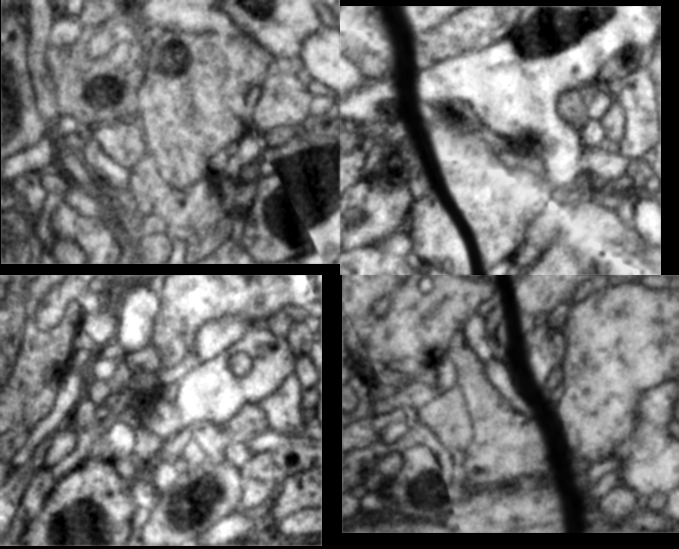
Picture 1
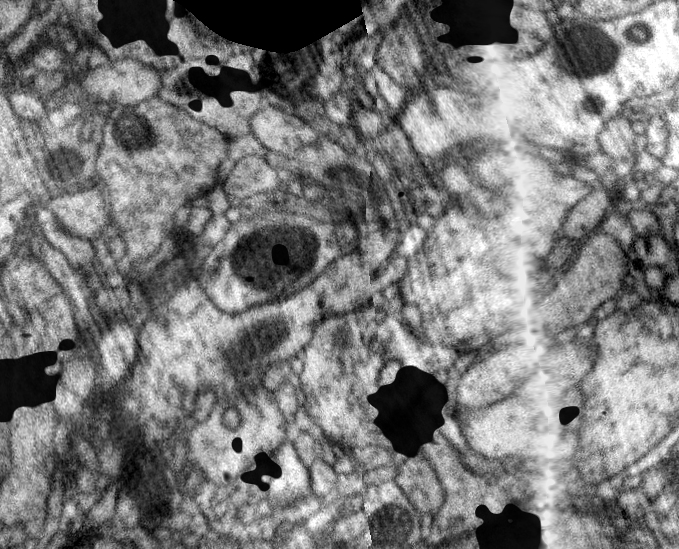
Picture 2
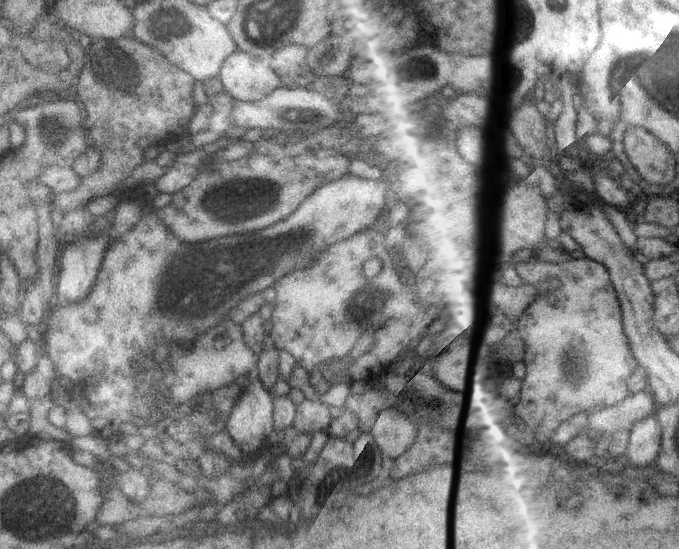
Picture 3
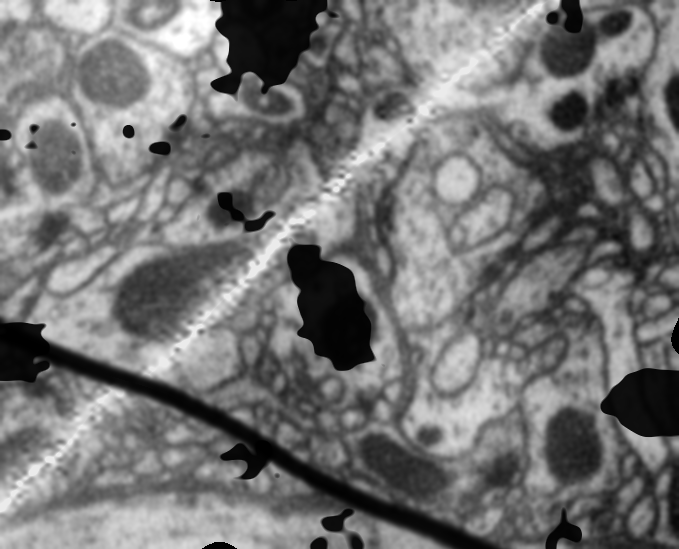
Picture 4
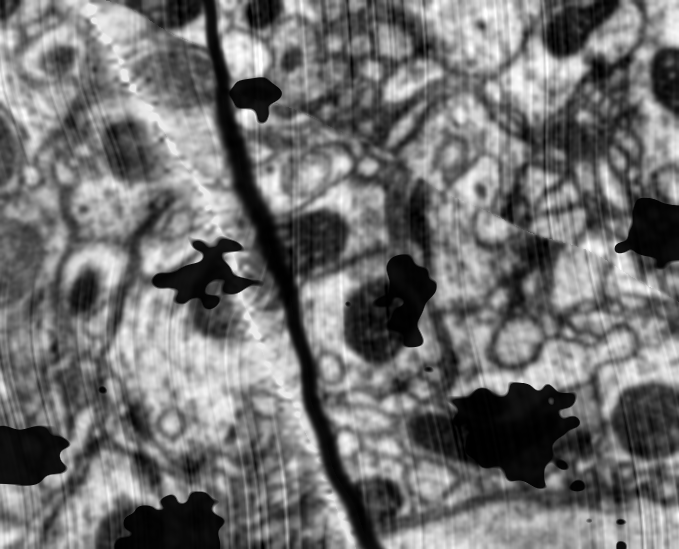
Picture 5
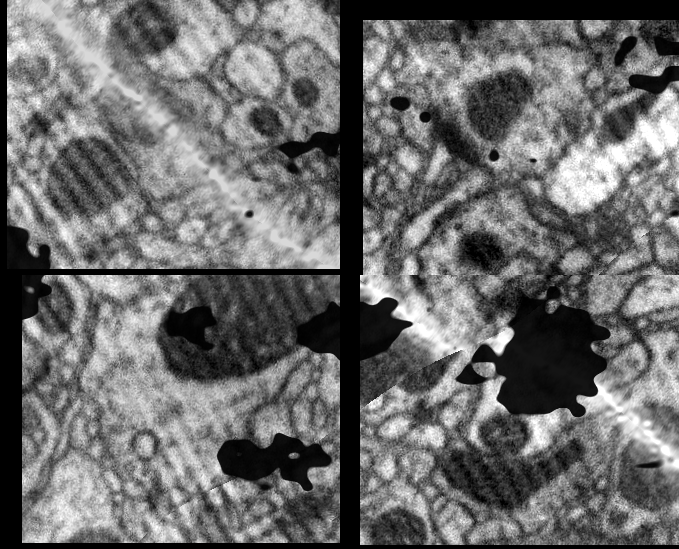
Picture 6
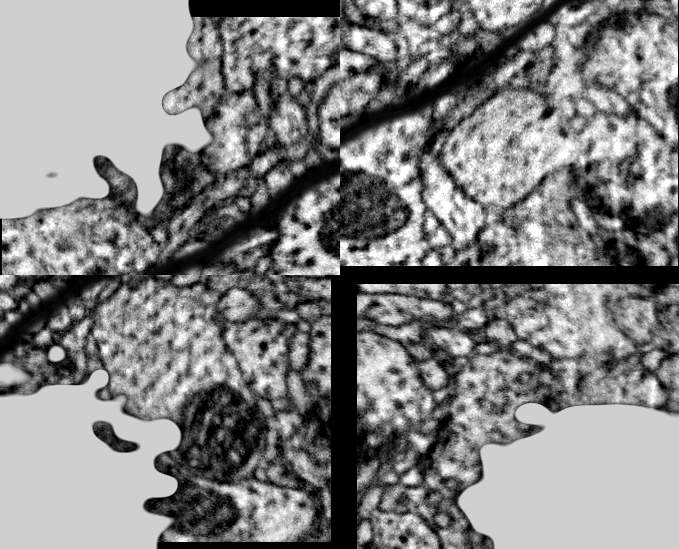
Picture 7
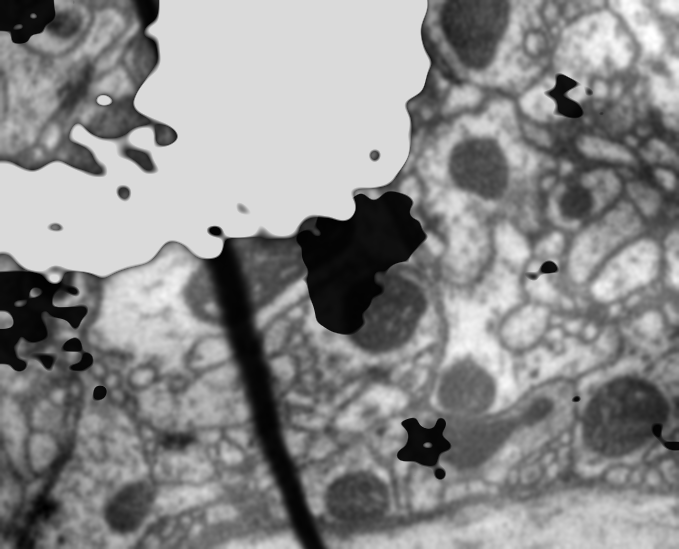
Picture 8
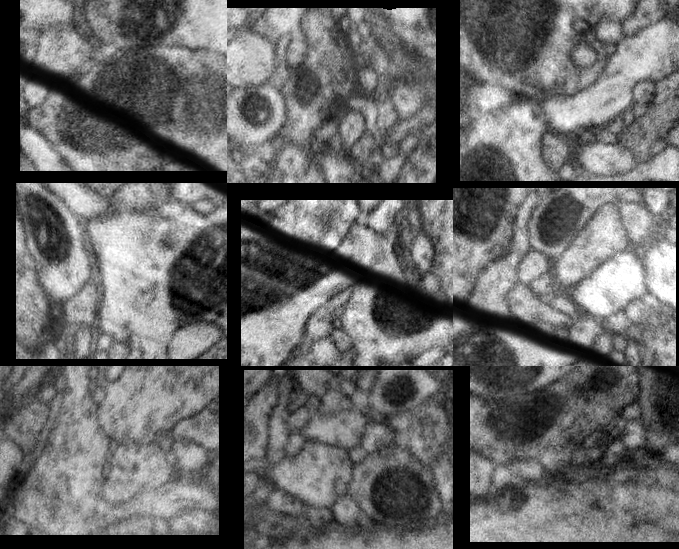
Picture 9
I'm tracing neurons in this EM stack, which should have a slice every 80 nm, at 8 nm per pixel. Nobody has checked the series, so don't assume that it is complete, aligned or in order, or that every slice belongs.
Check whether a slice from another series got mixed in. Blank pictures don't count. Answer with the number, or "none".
7

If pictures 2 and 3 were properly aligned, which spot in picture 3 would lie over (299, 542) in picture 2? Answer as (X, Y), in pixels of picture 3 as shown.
(261, 474)

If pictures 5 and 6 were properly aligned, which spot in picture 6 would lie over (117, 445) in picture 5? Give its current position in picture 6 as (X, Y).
(82, 463)

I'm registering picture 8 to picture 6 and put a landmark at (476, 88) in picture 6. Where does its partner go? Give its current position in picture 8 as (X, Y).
(454, 13)

